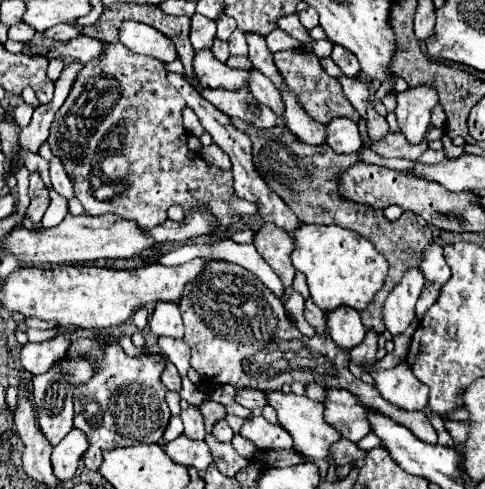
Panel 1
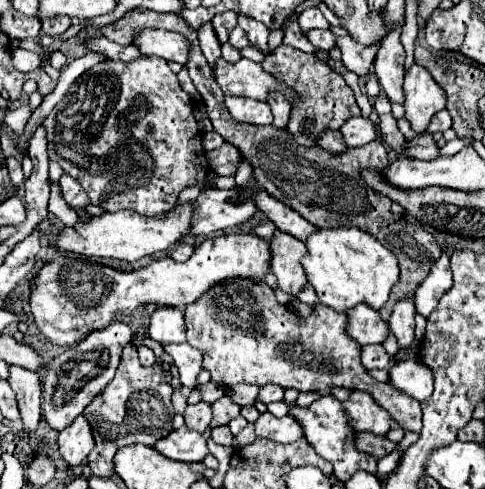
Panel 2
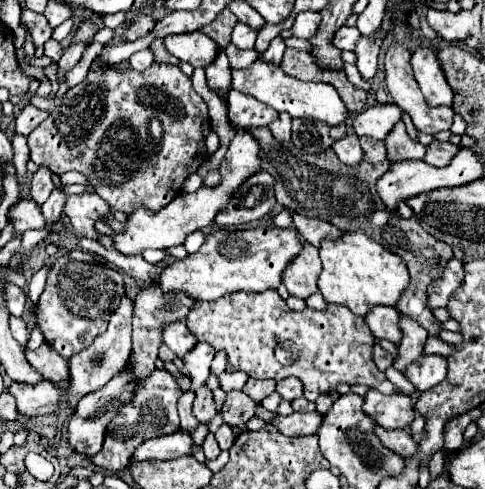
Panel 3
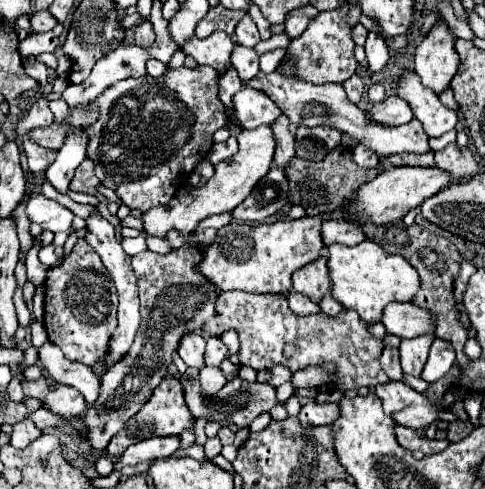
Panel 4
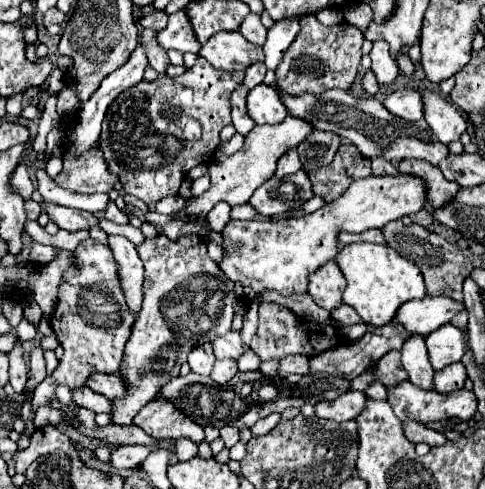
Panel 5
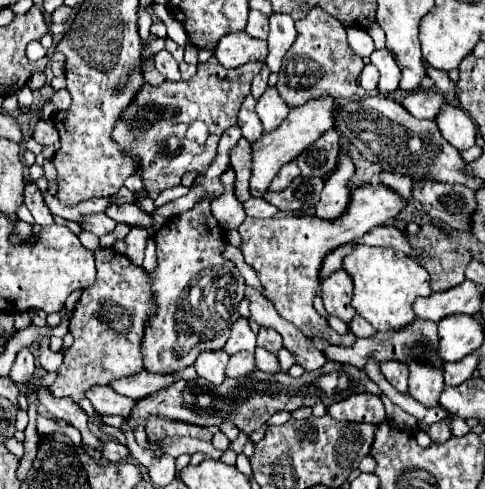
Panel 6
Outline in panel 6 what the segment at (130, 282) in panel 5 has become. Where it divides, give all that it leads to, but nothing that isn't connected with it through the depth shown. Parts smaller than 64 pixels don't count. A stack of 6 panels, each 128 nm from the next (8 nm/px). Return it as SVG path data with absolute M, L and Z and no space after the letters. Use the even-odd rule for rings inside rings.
M134 228L124 238L124 242L126 242L126 256L130 258L132 264L136 264L138 267L142 267L143 264L146 238L148 238L148 232L144 228Z

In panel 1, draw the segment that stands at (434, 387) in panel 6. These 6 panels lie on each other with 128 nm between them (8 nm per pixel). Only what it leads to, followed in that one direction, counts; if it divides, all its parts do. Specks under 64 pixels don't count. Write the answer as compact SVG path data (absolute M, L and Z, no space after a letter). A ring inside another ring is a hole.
M410 266L404 272L402 280L392 288L382 308L384 326L390 334L402 334L410 326L410 322L416 316L414 304L422 294L422 288L424 288L422 270L418 266Z

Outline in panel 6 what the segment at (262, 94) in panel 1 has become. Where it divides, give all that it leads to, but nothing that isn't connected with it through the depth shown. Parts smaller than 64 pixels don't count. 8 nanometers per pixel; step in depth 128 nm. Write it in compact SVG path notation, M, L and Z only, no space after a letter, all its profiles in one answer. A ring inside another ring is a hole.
M296 160L284 164L284 166L280 168L280 172L274 176L274 180L272 180L272 184L270 184L270 190L276 190L276 192L278 192L278 188L288 186L298 174L300 174L300 168L298 168Z

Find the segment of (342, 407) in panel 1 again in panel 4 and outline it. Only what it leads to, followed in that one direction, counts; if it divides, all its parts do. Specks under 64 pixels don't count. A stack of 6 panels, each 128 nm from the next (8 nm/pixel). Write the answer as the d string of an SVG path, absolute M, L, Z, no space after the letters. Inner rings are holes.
M388 382L388 384L376 386L376 396L382 400L382 408L384 408L386 416L390 416L396 424L414 428L414 430L430 426L438 418L440 410L446 410L446 408L438 408L436 404L432 404L432 400L424 400L424 394L412 390L410 386L402 384L402 382Z

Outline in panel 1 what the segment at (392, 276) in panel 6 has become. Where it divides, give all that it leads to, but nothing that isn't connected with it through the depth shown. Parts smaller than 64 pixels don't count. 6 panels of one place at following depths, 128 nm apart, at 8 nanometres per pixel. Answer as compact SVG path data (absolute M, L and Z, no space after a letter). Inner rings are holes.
M300 224L292 232L294 250L290 254L296 270L306 274L306 282L310 288L310 296L314 304L330 312L338 306L350 306L354 310L364 310L374 294L384 286L384 276L388 274L388 262L372 244L366 242L360 234L332 226L316 226L316 224Z

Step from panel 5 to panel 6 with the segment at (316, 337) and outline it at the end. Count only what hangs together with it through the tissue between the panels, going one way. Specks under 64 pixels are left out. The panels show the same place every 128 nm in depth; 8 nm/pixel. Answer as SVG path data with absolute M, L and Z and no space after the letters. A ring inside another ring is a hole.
M260 328L256 336L256 344L272 354L276 354L282 348L282 336L274 328Z

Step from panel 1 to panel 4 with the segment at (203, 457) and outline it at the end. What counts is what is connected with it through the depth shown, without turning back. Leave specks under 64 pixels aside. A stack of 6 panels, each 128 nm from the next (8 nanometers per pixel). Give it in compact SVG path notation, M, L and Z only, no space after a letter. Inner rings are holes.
M164 436L164 438L146 438L126 448L126 452L118 458L116 470L122 466L136 466L140 462L148 462L154 458L170 458L180 448L180 436Z

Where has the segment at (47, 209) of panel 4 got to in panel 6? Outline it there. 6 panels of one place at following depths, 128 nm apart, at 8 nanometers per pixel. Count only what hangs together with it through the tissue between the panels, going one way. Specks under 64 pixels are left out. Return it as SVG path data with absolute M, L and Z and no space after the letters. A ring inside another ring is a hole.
M90 214L90 216L84 216L80 220L80 226L82 226L82 230L88 230L96 236L104 236L104 234L114 230L116 222L112 218L108 218L106 214Z

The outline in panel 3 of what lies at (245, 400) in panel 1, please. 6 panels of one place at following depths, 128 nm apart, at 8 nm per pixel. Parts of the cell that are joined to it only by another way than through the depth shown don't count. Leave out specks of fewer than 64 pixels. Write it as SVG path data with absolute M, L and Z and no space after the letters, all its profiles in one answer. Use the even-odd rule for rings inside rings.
M284 378L280 382L276 382L276 392L284 398L284 400L294 400L302 396L302 388L300 388L300 380L292 380L292 378Z

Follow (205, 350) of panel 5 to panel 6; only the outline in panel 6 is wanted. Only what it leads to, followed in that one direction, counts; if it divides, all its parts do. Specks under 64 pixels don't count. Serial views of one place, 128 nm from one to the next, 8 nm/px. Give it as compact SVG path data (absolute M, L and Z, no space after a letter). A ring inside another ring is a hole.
M206 350L200 352L198 360L194 362L194 368L198 376L206 378L212 384L224 382L224 364L228 362L228 354L224 350Z

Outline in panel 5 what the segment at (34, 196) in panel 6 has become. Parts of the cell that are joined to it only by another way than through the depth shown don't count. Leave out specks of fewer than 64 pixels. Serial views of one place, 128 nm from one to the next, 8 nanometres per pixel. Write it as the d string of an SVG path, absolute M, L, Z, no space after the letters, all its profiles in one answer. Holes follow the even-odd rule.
M20 162L14 172L10 174L10 186L16 194L20 194L22 198L30 198L32 192L34 192L34 184L30 180L30 174L28 174L28 168L24 162Z

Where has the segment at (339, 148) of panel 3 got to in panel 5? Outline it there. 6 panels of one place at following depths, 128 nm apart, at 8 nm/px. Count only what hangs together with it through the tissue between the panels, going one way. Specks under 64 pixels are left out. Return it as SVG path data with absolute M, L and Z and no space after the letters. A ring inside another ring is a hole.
M382 156L370 158L370 164L372 164L372 172L374 172L376 176L396 176L396 174L400 174L398 168L396 168L392 162L384 160Z

